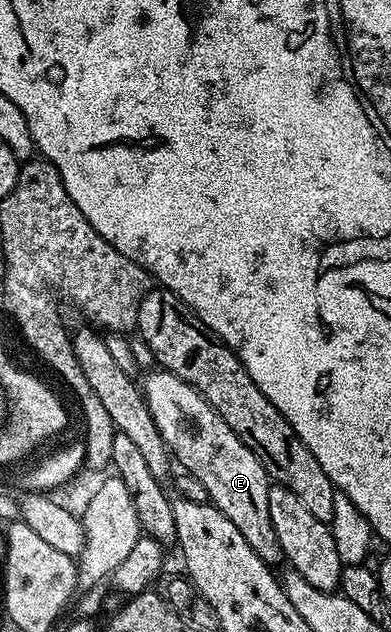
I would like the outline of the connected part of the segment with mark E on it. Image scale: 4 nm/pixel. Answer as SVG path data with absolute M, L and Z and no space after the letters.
M160 368L144 376L145 402L176 465L181 465L184 473L202 482L209 493L209 502L221 509L223 515L239 528L240 535L251 544L259 560L280 563L283 555L279 536L275 536L275 524L271 524L271 511L267 508L271 479L255 452L251 452L251 448L247 448L247 444L227 428L227 420L211 408L209 401L194 386Z

